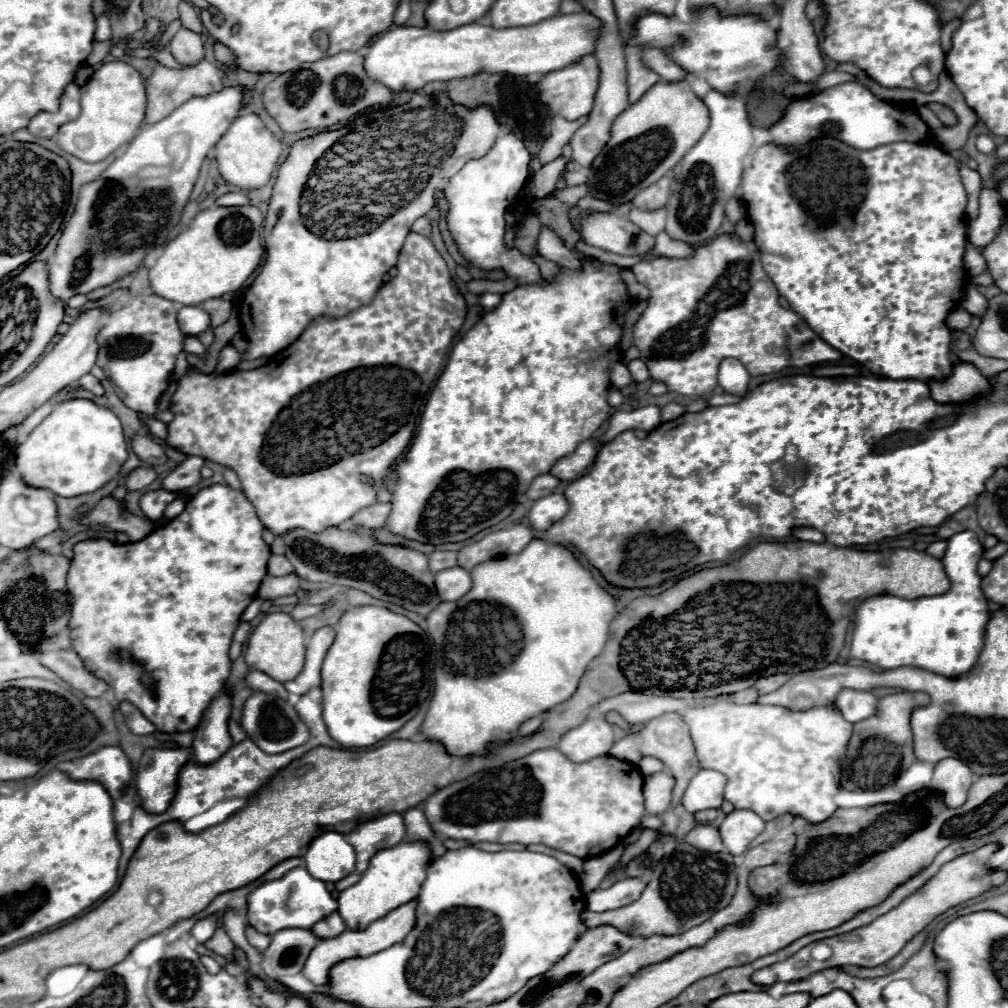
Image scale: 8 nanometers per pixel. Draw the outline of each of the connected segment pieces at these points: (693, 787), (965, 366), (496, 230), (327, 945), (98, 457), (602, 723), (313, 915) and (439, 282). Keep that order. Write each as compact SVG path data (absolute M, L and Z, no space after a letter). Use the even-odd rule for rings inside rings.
M698 770L692 776L692 780L682 796L682 806L688 812L720 808L720 804L724 800L724 786L726 786L724 774L720 774L716 770Z
M960 362L954 366L952 376L944 382L932 380L930 384L932 398L938 404L956 404L956 402L968 402L980 394L988 394L992 390L992 384L988 378L984 378L970 362Z
M510 132L502 138L498 138L494 148L484 158L466 162L462 166L462 170L458 174L454 174L448 182L448 186L444 188L444 198L448 200L448 214L446 214L448 232L450 232L452 240L456 242L464 260L480 270L502 270L508 278L516 278L518 286L522 286L522 284L546 284L546 280L542 278L542 274L540 274L538 266L532 262L532 258L522 254L516 248L508 248L504 242L504 234L506 234L504 214L510 208L510 204L516 202L518 192L524 188L524 184L530 176L530 172L528 172L530 160L532 160L532 156L528 154L528 148L524 146L524 142L520 142L520 138L514 132Z
M412 900L412 902L408 902L408 904L404 904L404 906L396 908L396 910L392 910L388 916L384 916L384 918L372 922L366 930L360 930L360 932L344 930L340 936L336 936L336 938L332 938L332 940L330 940L330 938L328 938L328 940L320 940L318 946L310 952L310 956L308 956L308 960L306 960L306 964L304 964L302 974L304 974L314 986L328 986L328 982L330 982L328 970L330 970L334 964L338 964L338 962L342 962L342 960L348 960L348 958L354 958L354 956L372 956L372 954L376 954L376 952L380 952L380 950L390 948L390 946L396 944L396 942L402 942L402 940L408 936L408 932L414 928L414 924L416 924L414 910L416 910L416 900Z
M82 398L60 402L16 450L16 468L26 484L46 488L56 496L82 496L102 488L126 460L128 444L116 414Z
M588 718L582 726L572 728L562 736L558 750L570 762L580 764L598 756L606 756L612 744L614 744L612 724L608 724L604 718Z
M298 866L290 870L280 880L272 880L256 888L248 896L248 920L262 934L276 934L284 928L304 928L310 930L318 920L326 918L328 914L338 910L338 902L326 890L326 884L312 878L306 868Z
M410 232L406 236L406 242L404 242L400 254L398 254L396 274L386 284L380 286L380 290L376 292L376 296L370 304L360 306L342 318L328 318L328 316L314 318L294 344L290 344L286 350L278 352L276 356L272 356L268 364L264 364L256 370L238 372L238 374L210 374L210 376L200 374L200 372L186 372L182 378L178 378L178 390L172 396L172 406L170 406L170 410L176 414L176 418L168 424L166 442L184 454L202 456L206 460L212 460L212 462L232 468L238 474L238 478L242 480L242 492L254 504L254 508L258 508L256 514L262 520L264 528L272 530L274 536L284 536L296 528L304 528L308 532L322 532L326 528L340 526L344 520L352 518L362 508L378 502L376 486L366 486L360 480L360 476L368 474L376 482L386 484L386 472L392 466L392 462L404 452L408 442L412 440L414 426L424 410L430 386L436 380L436 376L444 364L444 358L448 354L452 338L462 328L464 318L466 318L466 302L460 296L458 288L454 286L450 272L446 268L446 262L442 260L442 256L436 252L436 248L432 246L432 242L426 236Z

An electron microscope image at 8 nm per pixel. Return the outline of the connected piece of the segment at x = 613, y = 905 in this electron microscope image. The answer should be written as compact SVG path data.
M626 878L626 880L620 880L620 882L612 884L606 890L600 890L600 888L592 890L586 896L588 910L606 912L606 910L616 910L616 908L628 906L630 902L640 898L644 886L646 884L642 880L638 880L638 878Z

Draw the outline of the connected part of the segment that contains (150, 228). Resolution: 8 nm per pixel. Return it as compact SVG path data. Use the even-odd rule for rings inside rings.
M224 86L216 94L190 98L164 120L142 126L136 138L126 146L126 150L116 156L116 160L104 170L104 174L98 180L82 186L76 212L64 224L56 254L48 264L48 284L54 298L68 302L76 294L88 294L100 286L112 284L120 276L134 272L146 258L148 250L166 240L170 230L180 220L182 208L190 198L208 150L220 140L224 130L228 130L232 120L238 116L242 98L242 86Z

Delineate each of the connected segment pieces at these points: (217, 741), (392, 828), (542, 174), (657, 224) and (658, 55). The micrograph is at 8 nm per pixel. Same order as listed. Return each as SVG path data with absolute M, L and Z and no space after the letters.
M222 692L218 694L210 706L206 708L196 732L194 732L194 762L214 762L232 746L232 738L228 734L232 698Z
M390 812L376 820L362 822L352 832L348 832L344 838L354 846L356 850L356 872L364 872L370 864L370 858L384 850L400 844L406 836L402 814Z
M558 158L558 160L542 166L542 168L532 176L530 184L534 186L534 196L544 198L544 196L548 196L548 194L554 192L554 188L556 188L556 176L562 172L564 164L566 164L566 158Z
M632 208L628 214L628 220L640 226L648 234L660 234L664 230L664 218L666 218L666 208L654 212L642 212L638 208Z
M644 48L642 50L642 64L648 66L650 70L654 70L664 82L678 82L678 80L688 76L662 50L656 50L656 48Z

